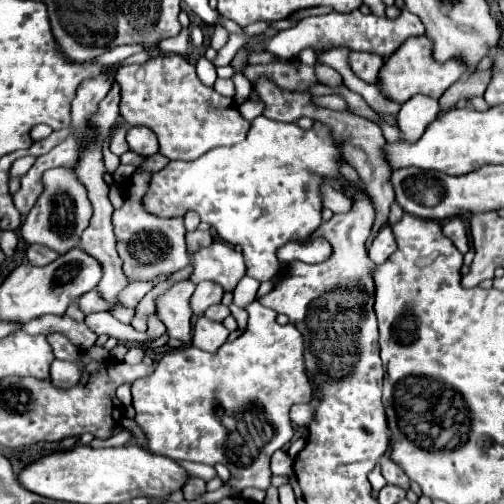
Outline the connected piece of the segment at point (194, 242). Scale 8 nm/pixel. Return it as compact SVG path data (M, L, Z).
M199 230L187 232L187 248L189 248L191 252L195 252L195 250L199 250L199 248L205 248L205 246L209 246L211 242L213 242L213 238L211 238L209 232L199 232Z

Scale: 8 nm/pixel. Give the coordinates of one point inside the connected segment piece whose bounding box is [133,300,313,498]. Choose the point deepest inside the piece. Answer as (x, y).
(231, 407)

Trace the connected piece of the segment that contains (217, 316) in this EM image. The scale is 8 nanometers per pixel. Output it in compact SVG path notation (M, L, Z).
M215 304L215 306L209 306L209 308L205 310L205 316L207 316L207 318L211 318L211 320L219 320L219 322L225 320L229 314L231 314L229 308L223 306L223 304Z

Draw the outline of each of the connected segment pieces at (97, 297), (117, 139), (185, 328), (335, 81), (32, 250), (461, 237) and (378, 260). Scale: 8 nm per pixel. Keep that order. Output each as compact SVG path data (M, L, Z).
M91 290L87 294L83 294L79 298L79 306L85 314L91 314L91 312L99 312L99 310L109 310L109 302L105 298L101 298L101 294L97 290Z
M121 126L121 128L117 128L117 130L113 130L111 132L110 139L110 150L114 154L123 154L128 151L128 144L126 142L126 133L127 129L125 126Z
M181 280L169 286L165 294L155 298L157 318L165 324L169 338L179 338L185 344L191 342L191 294L195 290L195 282Z
M317 66L317 78L321 84L327 84L327 86L339 86L343 82L339 78L339 72L331 70L329 66Z
M29 246L27 248L27 258L31 266L47 266L49 262L53 262L59 254L55 254L53 250L47 250L47 246Z
M453 218L449 220L445 226L443 226L443 234L457 246L457 250L461 254L465 254L469 250L469 238L467 238L467 230L463 226L463 222L459 218Z
M385 226L385 228L379 230L379 234L375 236L375 240L373 240L371 248L369 248L369 258L371 258L375 264L383 264L395 250L397 250L395 236L393 236L391 228Z

